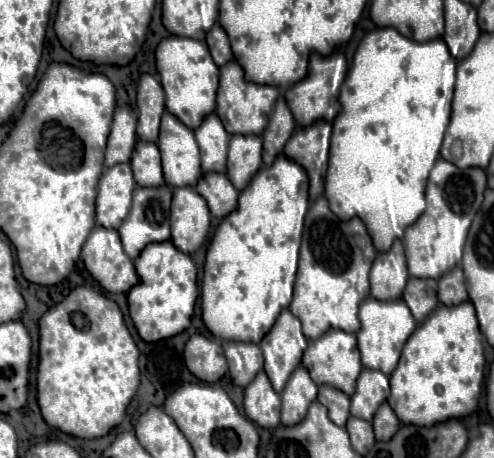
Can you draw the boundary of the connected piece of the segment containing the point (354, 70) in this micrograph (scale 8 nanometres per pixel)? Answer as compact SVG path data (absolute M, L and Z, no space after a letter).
M376 28L372 32L368 32L364 36L364 40L358 44L354 60L352 60L352 68L346 74L346 80L340 88L340 112L332 122L332 136L330 136L330 166L326 172L326 188L324 188L324 196L330 202L330 210L340 218L340 220L350 220L354 216L358 216L376 250L378 252L386 252L392 242L396 238L402 238L404 230L408 224L414 224L420 216L420 212L424 212L426 208L426 200L424 200L424 188L426 188L426 180L428 180L428 172L432 170L432 164L438 160L440 156L440 146L442 146L442 138L444 132L448 128L450 122L450 104L452 104L452 92L454 92L454 78L456 78L456 60L452 60L452 54L448 52L448 46L444 44L442 38L436 40L428 40L428 42L416 42L410 40L406 36L402 36L396 28Z

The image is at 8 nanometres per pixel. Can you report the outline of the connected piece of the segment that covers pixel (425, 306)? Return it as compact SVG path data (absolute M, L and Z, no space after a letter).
M410 278L408 284L406 284L406 288L404 288L402 298L408 304L410 312L416 316L416 320L422 322L424 316L428 316L428 312L432 312L438 306L436 280Z

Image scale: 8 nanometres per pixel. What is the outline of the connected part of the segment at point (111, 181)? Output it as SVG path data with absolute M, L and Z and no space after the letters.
M116 164L102 172L96 194L96 222L104 228L120 228L132 202L136 180L130 164Z

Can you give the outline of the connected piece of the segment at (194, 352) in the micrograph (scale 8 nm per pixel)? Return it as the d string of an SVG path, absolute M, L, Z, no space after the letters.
M194 334L184 348L184 362L188 370L202 382L218 382L228 372L220 342Z

